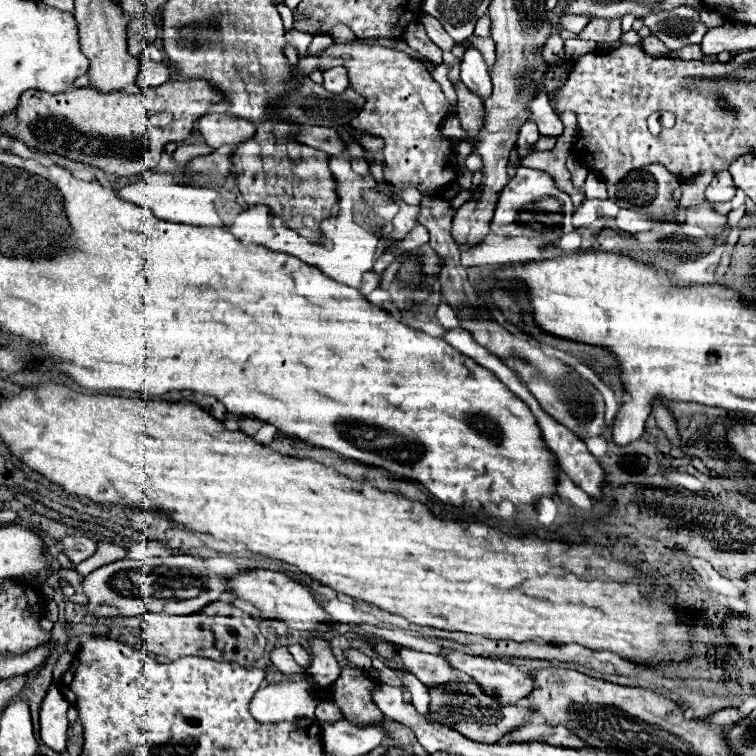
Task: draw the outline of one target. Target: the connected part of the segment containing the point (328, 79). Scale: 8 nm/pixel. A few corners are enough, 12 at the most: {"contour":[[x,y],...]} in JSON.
{"contour":[[346,68],[324,72],[324,88],[340,94],[348,88]]}

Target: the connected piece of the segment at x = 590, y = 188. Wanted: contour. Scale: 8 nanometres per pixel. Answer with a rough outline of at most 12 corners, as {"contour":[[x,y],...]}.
{"contour":[[594,172],[584,182],[586,198],[606,200],[606,182]]}

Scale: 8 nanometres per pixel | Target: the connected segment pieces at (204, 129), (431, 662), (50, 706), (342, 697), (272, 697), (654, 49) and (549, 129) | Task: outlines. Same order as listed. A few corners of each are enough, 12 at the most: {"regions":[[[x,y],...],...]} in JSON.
{"regions":[[[230,114],[198,120],[208,146],[242,144],[254,136],[254,122]],[[402,648],[400,660],[424,686],[462,682],[442,656]],[[52,684],[40,710],[40,738],[66,750],[68,702]],[[346,666],[332,700],[352,724],[384,724],[374,680]],[[306,680],[266,684],[250,702],[258,722],[314,718]],[[656,38],[642,40],[648,56],[668,56],[668,48]],[[544,86],[530,100],[530,118],[542,136],[558,138],[564,124]]]}

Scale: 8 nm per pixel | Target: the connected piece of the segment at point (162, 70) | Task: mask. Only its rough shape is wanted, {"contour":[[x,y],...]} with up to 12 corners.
{"contour":[[140,56],[138,86],[154,88],[170,80],[170,66]]}

